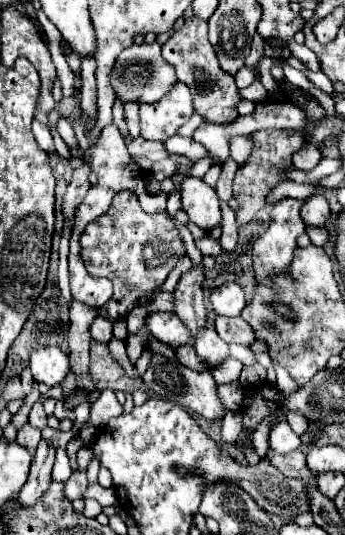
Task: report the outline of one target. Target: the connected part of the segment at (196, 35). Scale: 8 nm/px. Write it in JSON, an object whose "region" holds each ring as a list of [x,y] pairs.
{"region":[[[188,17],[180,29],[172,33],[172,37],[162,45],[162,57],[174,65],[178,81],[186,83],[192,93],[194,111],[210,123],[232,123],[238,117],[236,103],[240,101],[240,91],[234,83],[234,77],[226,73],[218,57],[214,53],[214,47],[208,41],[208,23],[198,17]]]}

